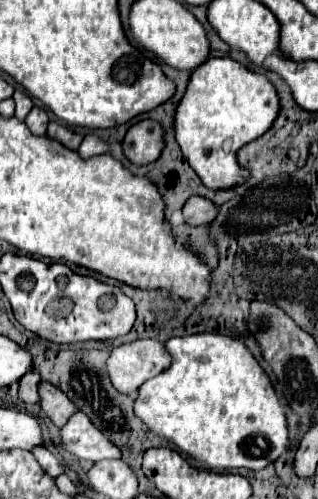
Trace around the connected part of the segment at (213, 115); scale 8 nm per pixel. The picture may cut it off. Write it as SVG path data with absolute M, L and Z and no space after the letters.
M208 58L198 68L194 68L188 78L186 92L178 102L178 108L174 114L174 138L182 154L186 156L188 164L202 178L204 186L212 190L230 188L248 178L248 172L240 168L236 162L236 150L256 140L260 134L264 134L272 126L276 114L278 114L278 96L266 76L254 74L230 58Z

